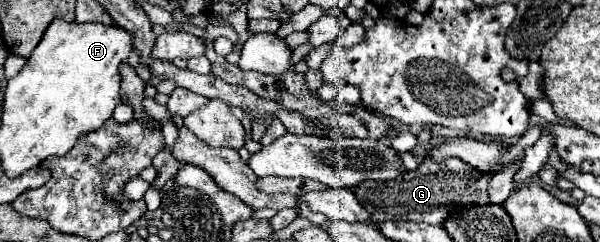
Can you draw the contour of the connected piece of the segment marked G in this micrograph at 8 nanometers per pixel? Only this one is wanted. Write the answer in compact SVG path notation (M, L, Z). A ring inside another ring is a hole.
M428 158L424 160L424 164L412 172L406 172L390 182L362 182L358 186L352 188L352 192L356 194L356 198L362 202L362 206L366 208L366 212L370 214L370 218L374 222L384 222L384 220L398 220L398 218L406 218L406 220L414 220L414 222L428 222L428 224L440 224L442 218L446 216L446 210L454 210L454 206L468 206L468 204L486 204L488 194L486 194L486 186L488 186L490 178L486 176L470 176L468 166L464 166L464 162L458 160L450 160L444 162L442 166L434 166L434 162L430 162Z

